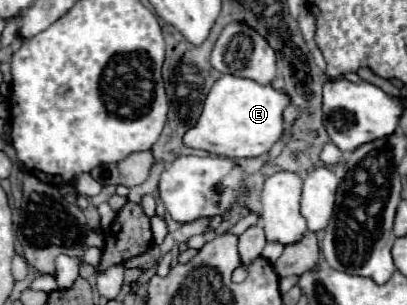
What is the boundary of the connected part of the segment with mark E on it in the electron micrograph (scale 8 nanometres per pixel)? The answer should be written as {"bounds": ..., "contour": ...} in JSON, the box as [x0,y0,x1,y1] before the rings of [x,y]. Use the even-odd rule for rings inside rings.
{"bounds":[183,75,289,159],"contour":[[[223,75],[207,93],[203,111],[197,123],[185,131],[183,143],[185,147],[231,159],[265,155],[283,133],[283,109],[287,105],[289,97],[283,91],[275,91],[271,85],[259,85],[251,79]]]}

